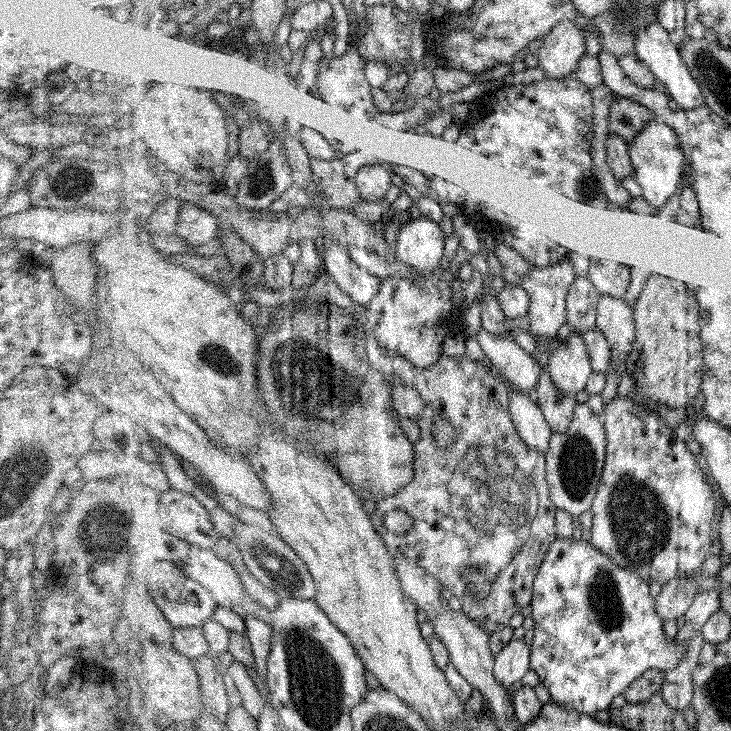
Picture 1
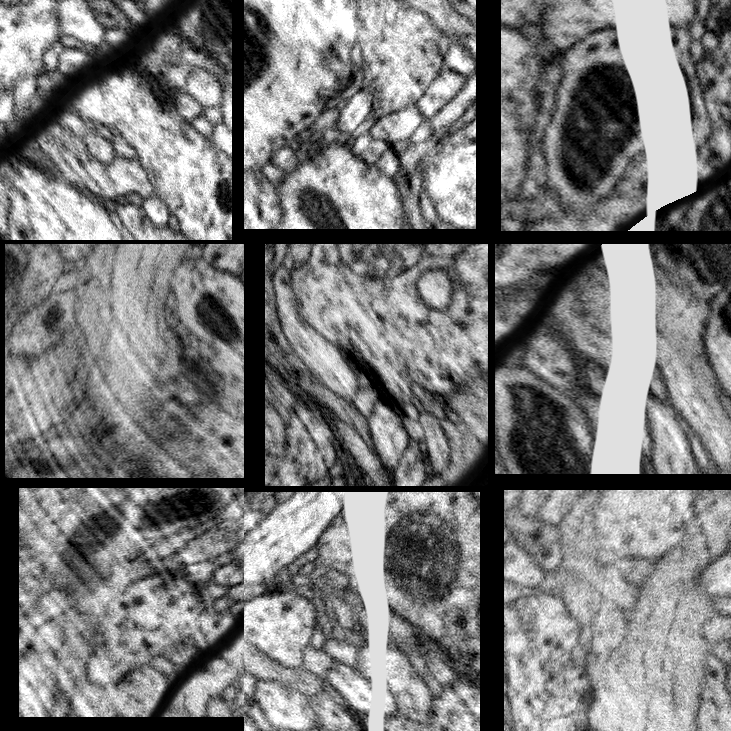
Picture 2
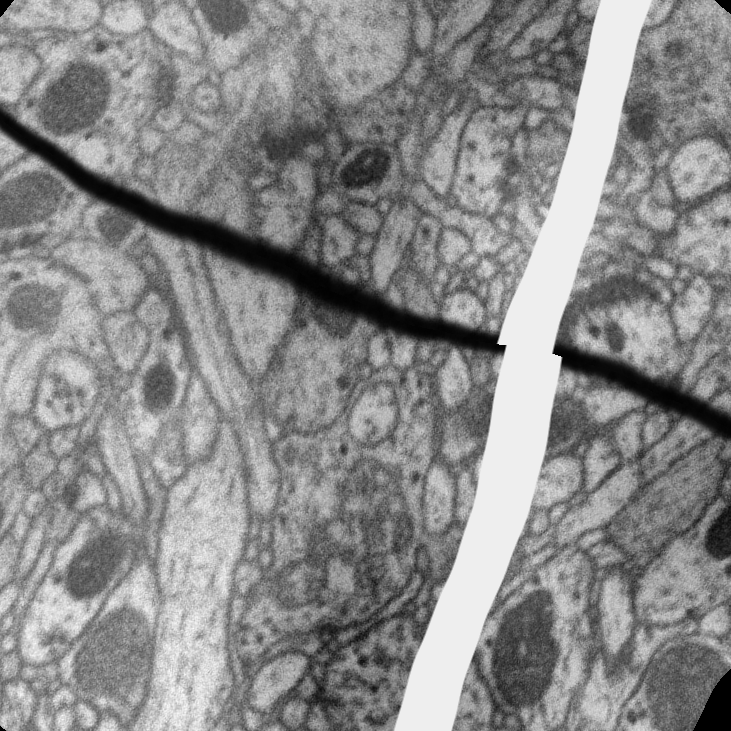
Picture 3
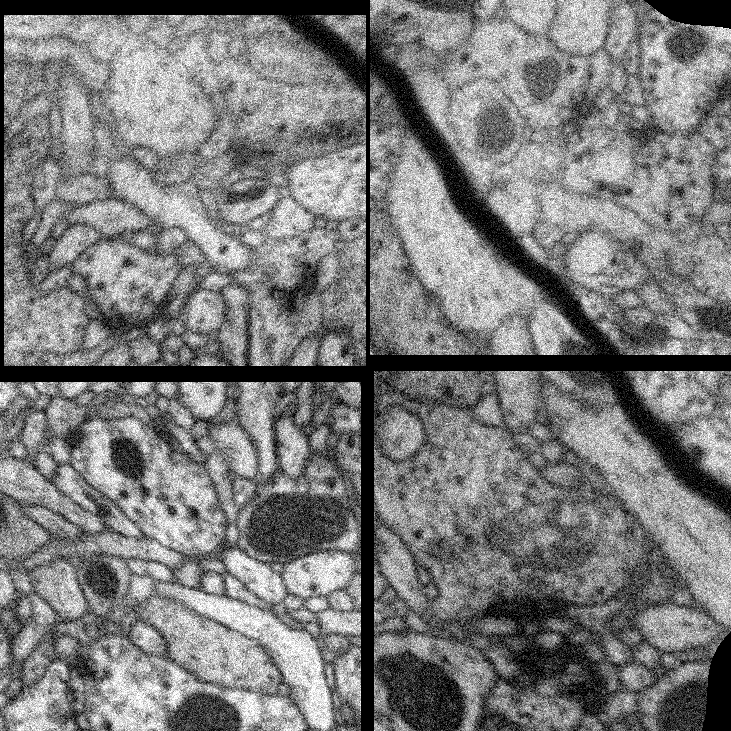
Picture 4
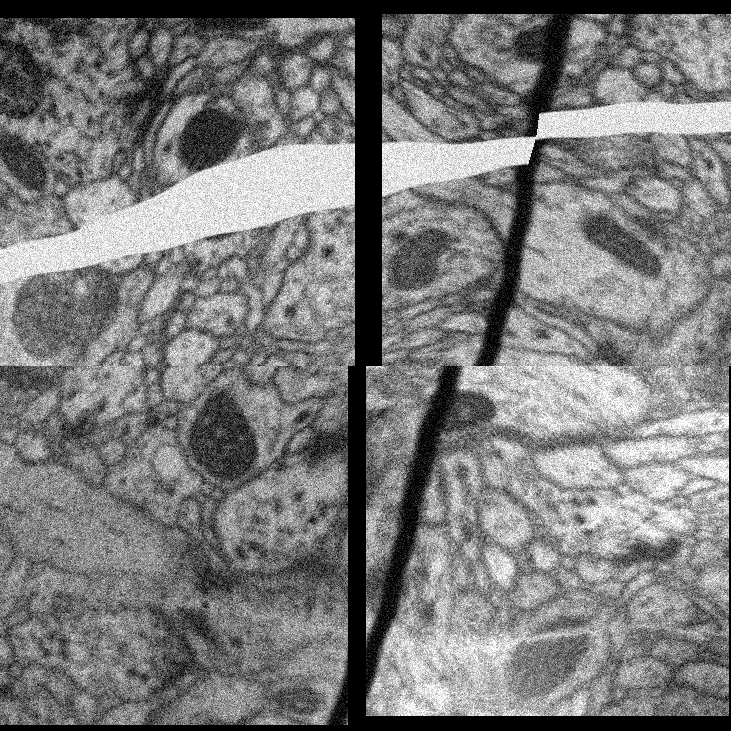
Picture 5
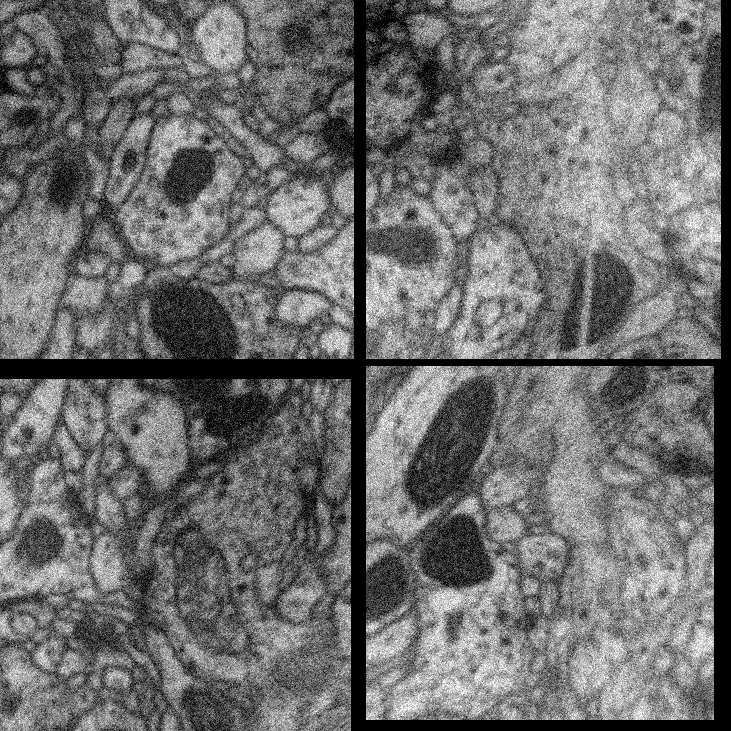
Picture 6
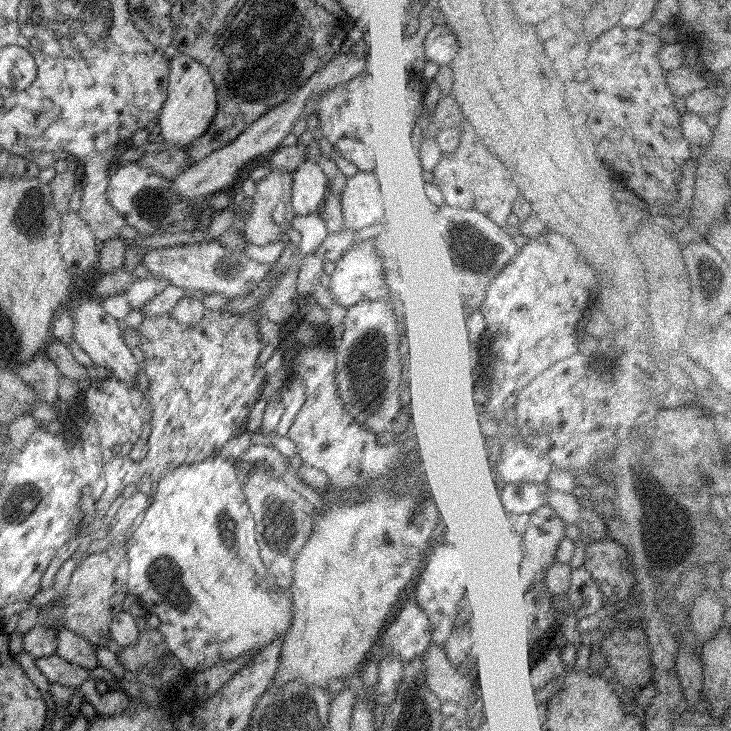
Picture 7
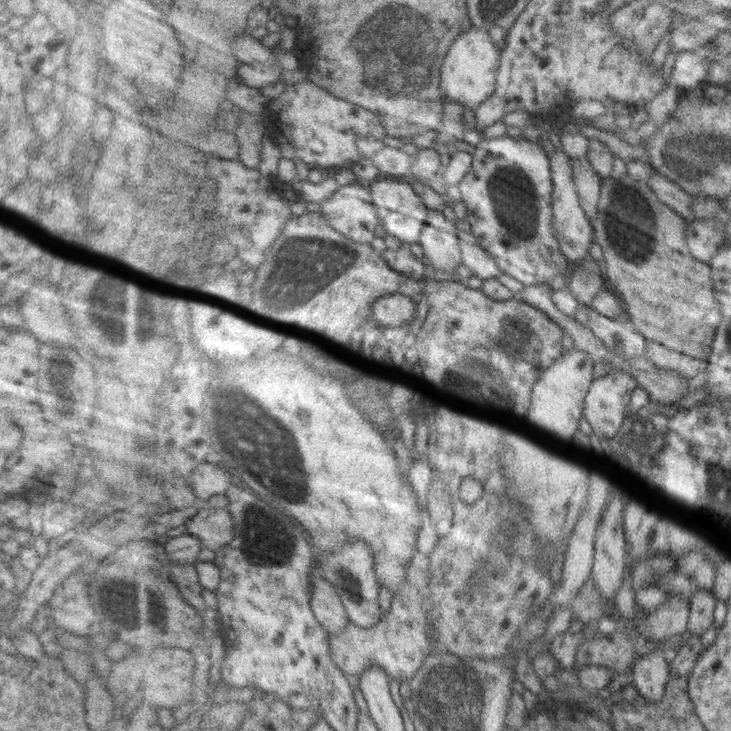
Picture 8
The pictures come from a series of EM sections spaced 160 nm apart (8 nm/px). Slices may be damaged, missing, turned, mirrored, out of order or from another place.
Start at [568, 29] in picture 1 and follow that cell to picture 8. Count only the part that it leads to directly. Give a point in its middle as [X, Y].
[570, 226]

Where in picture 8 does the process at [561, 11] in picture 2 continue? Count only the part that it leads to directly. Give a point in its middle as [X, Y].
[395, 309]

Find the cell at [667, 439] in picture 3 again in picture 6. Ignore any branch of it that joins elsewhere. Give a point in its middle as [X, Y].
[33, 429]

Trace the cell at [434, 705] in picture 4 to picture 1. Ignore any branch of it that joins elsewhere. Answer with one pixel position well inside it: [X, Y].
[645, 503]

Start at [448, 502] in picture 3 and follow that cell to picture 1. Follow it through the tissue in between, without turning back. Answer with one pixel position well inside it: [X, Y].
[529, 423]

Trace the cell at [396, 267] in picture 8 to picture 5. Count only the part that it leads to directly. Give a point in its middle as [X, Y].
[400, 250]

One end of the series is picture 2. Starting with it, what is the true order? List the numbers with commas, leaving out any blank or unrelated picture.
2, 7, 5, 8, 6, 4, 3, 1

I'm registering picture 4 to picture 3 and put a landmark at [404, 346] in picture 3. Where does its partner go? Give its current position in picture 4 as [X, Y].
[327, 408]

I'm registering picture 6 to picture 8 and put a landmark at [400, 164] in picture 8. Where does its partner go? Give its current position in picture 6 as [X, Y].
[297, 151]

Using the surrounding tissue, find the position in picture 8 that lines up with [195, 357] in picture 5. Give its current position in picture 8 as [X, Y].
[388, 210]

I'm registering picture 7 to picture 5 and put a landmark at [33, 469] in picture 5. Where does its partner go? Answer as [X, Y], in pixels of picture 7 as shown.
[455, 46]

